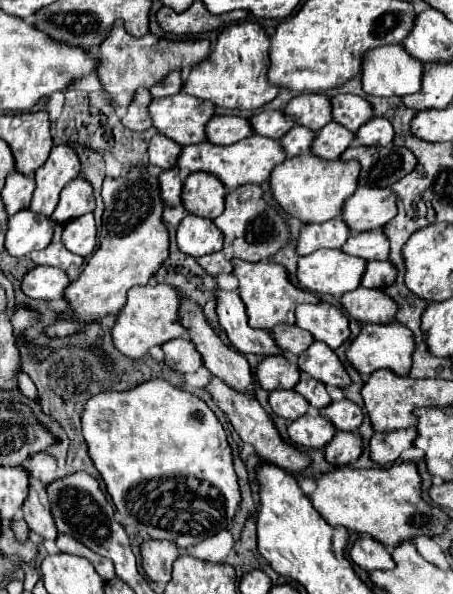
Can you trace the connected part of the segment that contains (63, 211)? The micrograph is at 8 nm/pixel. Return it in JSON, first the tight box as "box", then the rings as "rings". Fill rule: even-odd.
{"box":[50,176,94,224],"rings":[[[78,176],[68,186],[64,186],[64,190],[60,192],[60,202],[50,218],[54,222],[66,224],[66,222],[70,222],[86,212],[92,212],[92,210],[94,210],[92,184]]]}

